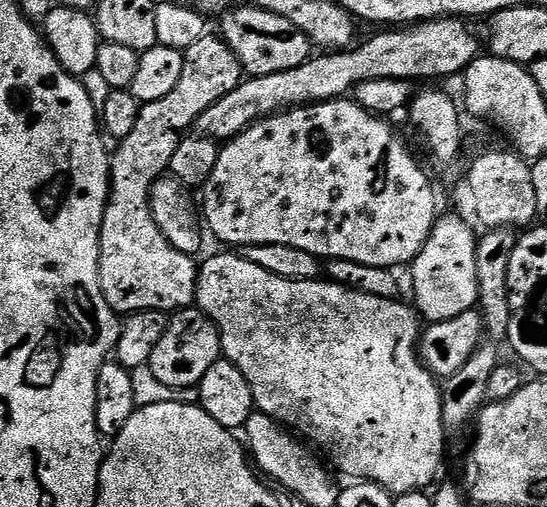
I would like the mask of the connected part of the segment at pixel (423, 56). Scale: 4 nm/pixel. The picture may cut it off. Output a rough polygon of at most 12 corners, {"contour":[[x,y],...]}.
{"contour":[[468,21],[385,28],[246,77],[195,123],[228,140],[367,80],[449,78],[482,53]]}

